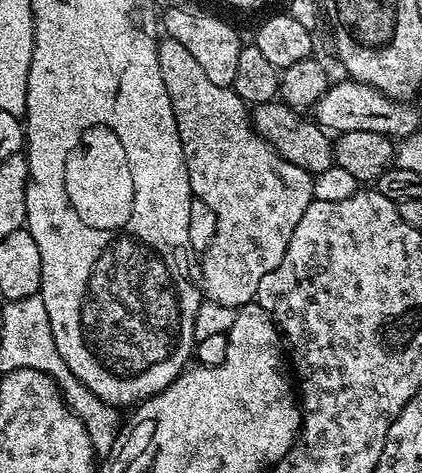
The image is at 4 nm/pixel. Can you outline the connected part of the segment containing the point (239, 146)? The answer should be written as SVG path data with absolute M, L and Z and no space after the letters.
M164 38L159 41L158 47L162 82L166 82L166 90L174 106L174 118L178 122L178 134L190 174L192 195L195 199L206 202L206 206L210 206L210 210L214 210L216 215L216 233L210 246L202 254L201 260L204 261L201 264L199 261L198 264L202 292L207 299L239 310L245 304L255 301L258 282L262 282L262 278L266 278L266 274L270 274L270 270L274 270L278 262L282 262L282 254L286 254L290 234L294 234L298 218L306 214L306 206L310 206L313 199L313 173L286 162L286 158L282 158L262 137L257 136L252 129L249 105L238 98L231 87L214 86L214 82L206 78L202 66L198 66L186 46Z

